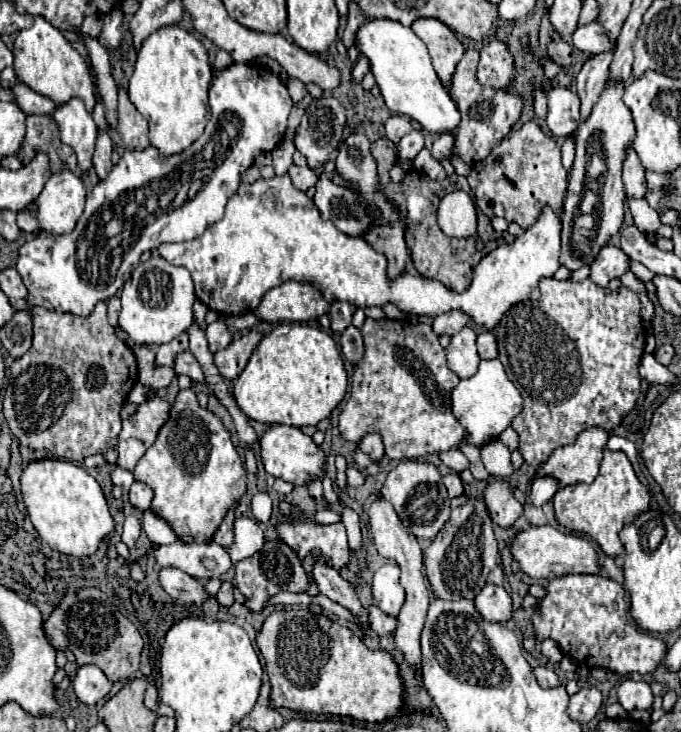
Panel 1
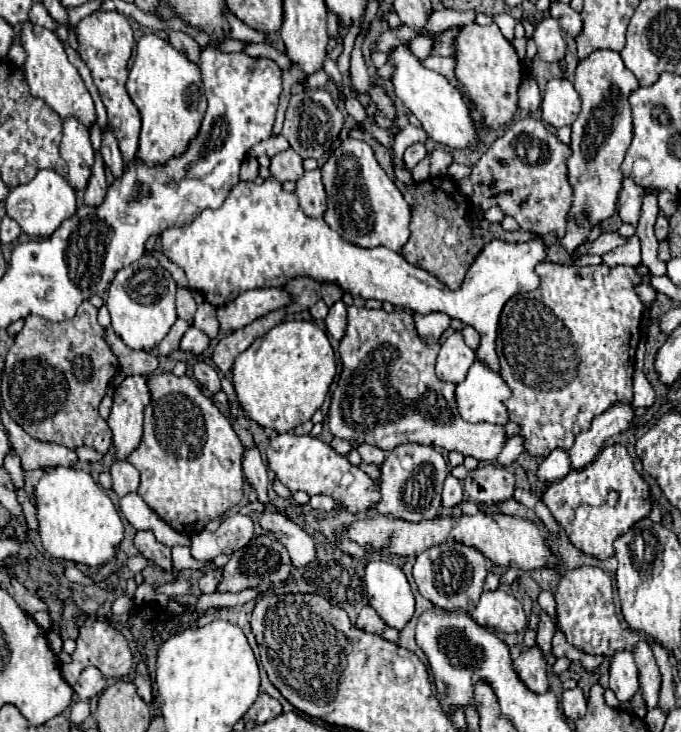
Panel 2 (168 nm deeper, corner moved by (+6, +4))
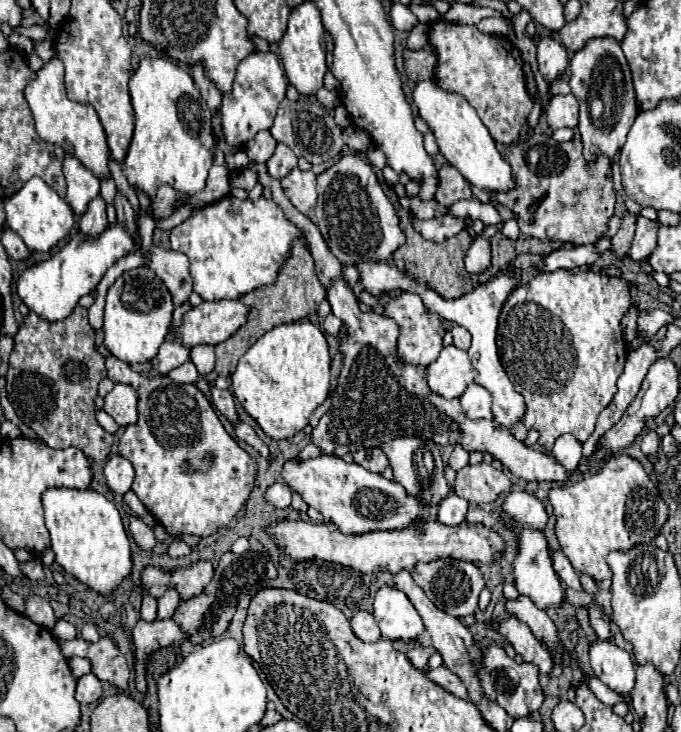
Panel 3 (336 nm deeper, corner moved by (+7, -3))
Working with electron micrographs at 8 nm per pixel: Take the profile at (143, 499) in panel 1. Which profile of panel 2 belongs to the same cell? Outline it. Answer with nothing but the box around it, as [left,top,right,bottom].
[111,462,139,496]

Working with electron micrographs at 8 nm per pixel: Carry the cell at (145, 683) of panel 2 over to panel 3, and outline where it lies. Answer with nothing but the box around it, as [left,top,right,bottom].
[132,619,184,693]

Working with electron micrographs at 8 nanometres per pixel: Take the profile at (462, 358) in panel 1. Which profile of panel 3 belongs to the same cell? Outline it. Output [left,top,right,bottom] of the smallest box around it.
[426,345,476,399]

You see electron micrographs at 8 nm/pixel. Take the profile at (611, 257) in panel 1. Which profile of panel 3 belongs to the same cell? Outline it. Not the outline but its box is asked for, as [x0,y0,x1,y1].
[630,217,660,261]

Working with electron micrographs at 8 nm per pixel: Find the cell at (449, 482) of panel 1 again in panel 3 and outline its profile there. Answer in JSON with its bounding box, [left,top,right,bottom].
[438,495,468,525]

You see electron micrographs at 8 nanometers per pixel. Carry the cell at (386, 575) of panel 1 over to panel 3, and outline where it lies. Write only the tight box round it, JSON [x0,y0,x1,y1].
[374,587,424,641]

